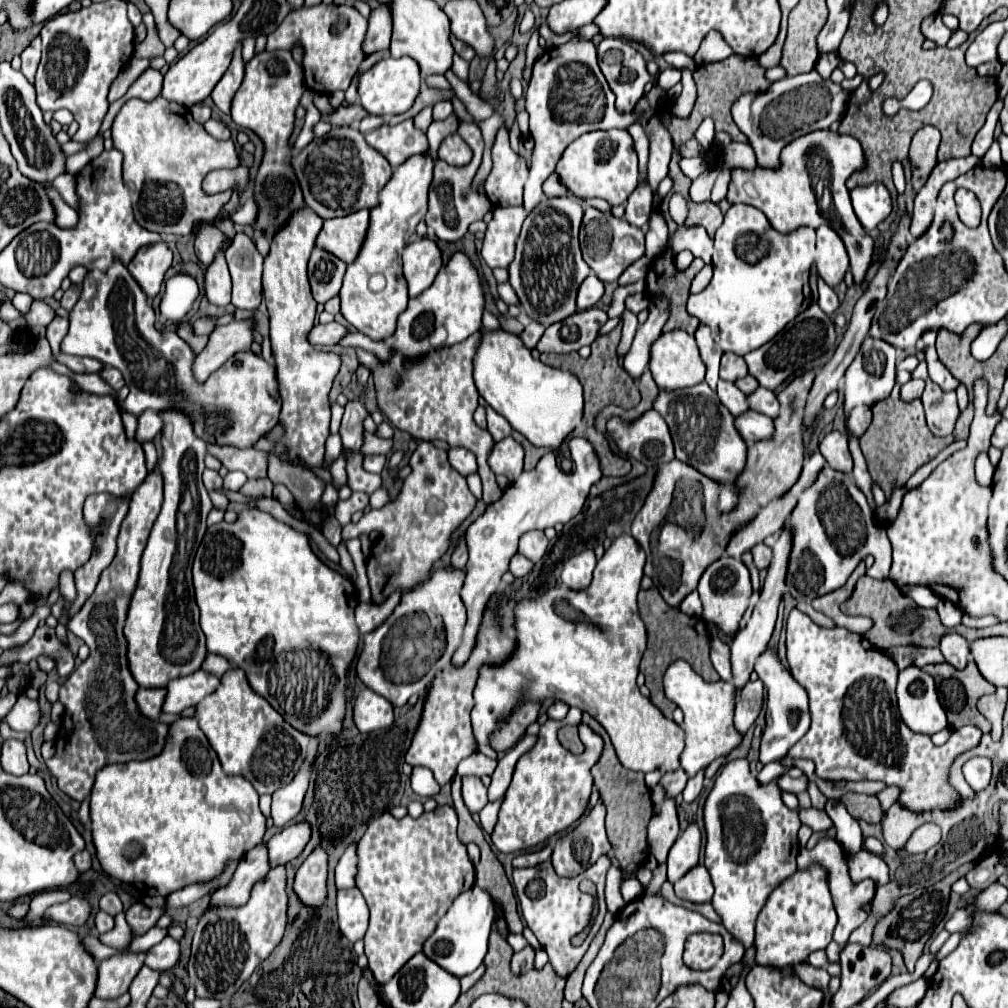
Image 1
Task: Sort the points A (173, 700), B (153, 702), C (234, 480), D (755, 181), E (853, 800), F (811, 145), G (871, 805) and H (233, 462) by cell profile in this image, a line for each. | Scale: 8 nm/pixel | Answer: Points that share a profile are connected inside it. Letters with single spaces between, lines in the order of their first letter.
A
B
C
D F
E G
H

